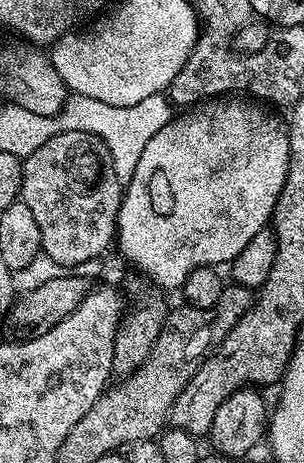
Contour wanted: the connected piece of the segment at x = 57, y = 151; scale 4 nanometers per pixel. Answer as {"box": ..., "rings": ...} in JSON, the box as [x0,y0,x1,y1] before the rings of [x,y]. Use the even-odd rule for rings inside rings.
{"box":[19,131,122,267],"rings":[[[67,131],[47,139],[21,163],[19,200],[27,203],[39,226],[42,254],[66,267],[97,261],[109,245],[111,249],[117,236],[122,192],[107,147],[83,131]]]}

